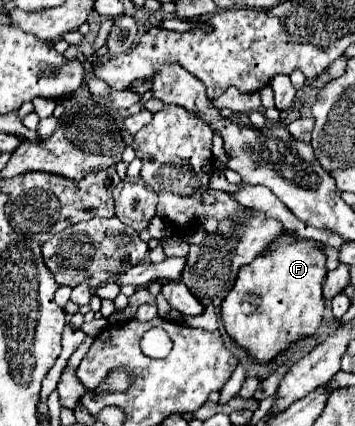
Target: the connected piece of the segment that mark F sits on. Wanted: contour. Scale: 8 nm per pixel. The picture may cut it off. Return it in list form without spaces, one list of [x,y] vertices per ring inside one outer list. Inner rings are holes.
[[[279,239],[267,255],[255,257],[253,263],[247,267],[241,267],[235,287],[231,293],[223,299],[221,303],[221,319],[227,335],[249,353],[257,363],[265,365],[275,361],[283,351],[287,351],[291,345],[299,343],[301,339],[311,337],[321,321],[323,321],[323,311],[325,311],[325,301],[321,297],[321,285],[327,275],[325,269],[325,255],[319,251],[317,241],[311,239]]]

